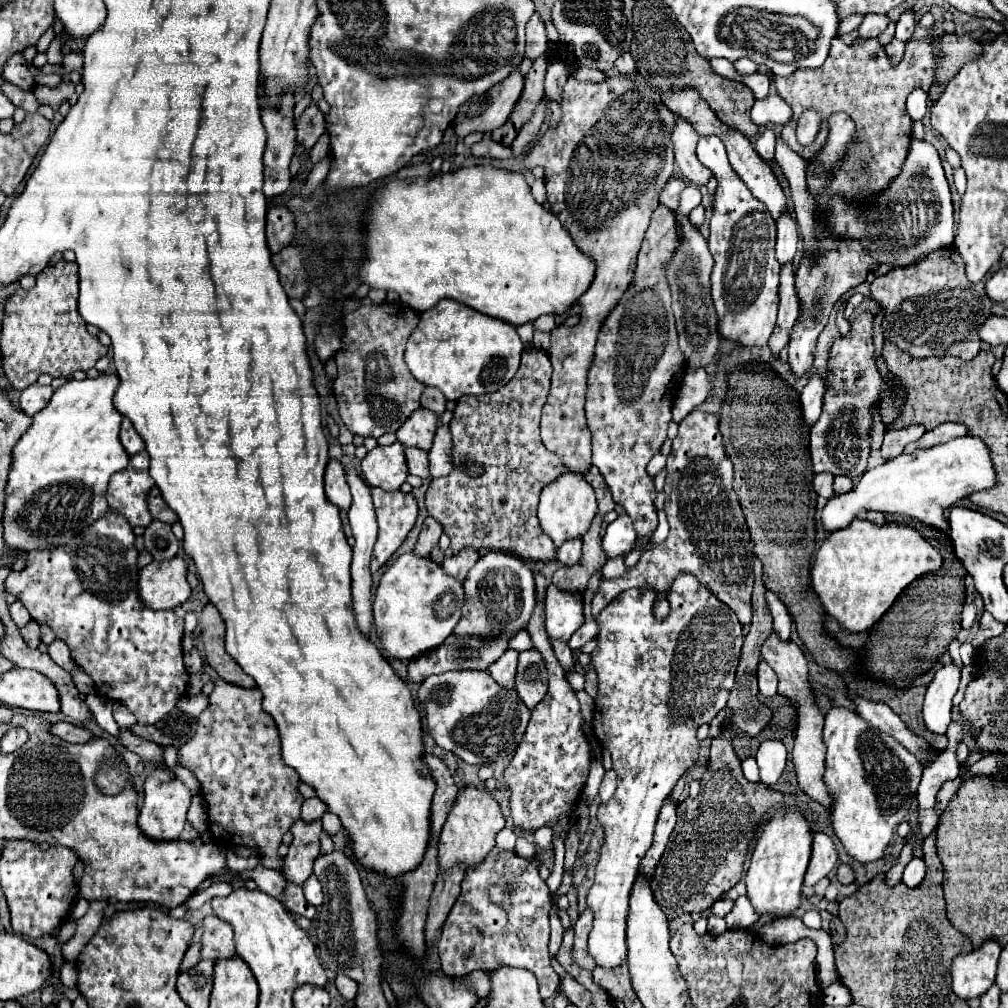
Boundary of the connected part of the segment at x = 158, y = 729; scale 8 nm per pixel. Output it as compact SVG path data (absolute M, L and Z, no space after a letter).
M174 709L170 713L170 721L166 717L166 719L158 721L156 725L140 725L140 723L136 723L136 725L132 725L128 729L132 733L136 733L138 737L142 737L142 739L158 743L160 747L168 747L168 745L180 747L180 745L188 743L190 737L194 735L194 731L196 731L196 717L180 713L180 711Z

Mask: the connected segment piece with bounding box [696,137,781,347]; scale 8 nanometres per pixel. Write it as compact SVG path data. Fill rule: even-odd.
M700 137L696 155L704 167L708 167L718 179L714 193L714 207L710 219L710 253L714 257L712 267L712 301L718 313L718 331L724 339L744 347L766 347L774 327L778 311L778 275L781 265L775 258L776 223L762 201L754 201L748 187L732 171L724 144L718 137Z

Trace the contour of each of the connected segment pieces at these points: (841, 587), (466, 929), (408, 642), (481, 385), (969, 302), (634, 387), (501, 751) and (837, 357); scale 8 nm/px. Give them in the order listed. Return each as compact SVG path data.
M856 519L850 527L824 539L816 553L810 583L826 615L834 617L846 631L860 633L890 609L908 583L924 573L938 571L940 565L940 553L914 527L898 523L878 527L866 519Z
M496 847L462 881L462 891L440 929L438 953L444 973L466 975L476 969L492 971L500 965L528 969L536 975L542 999L558 993L560 977L550 967L550 889L538 875L538 859L502 853Z
M414 553L400 555L388 571L380 579L380 587L376 589L374 595L374 627L378 633L378 639L382 643L382 649L400 661L414 659L430 649L436 649L456 627L460 615L462 615L462 605L464 605L464 589L462 583L458 583L454 577L446 575L442 567L432 563L430 559L416 557Z
M442 299L438 305L420 315L420 323L408 339L404 361L418 381L440 389L446 399L456 401L464 395L484 395L504 387L518 371L522 349L524 343L520 341L516 327L512 327L510 323L474 311L472 307L466 307L454 299Z
M942 249L936 251L934 255L926 257L914 267L908 269L894 269L888 271L882 277L876 277L874 283L870 285L870 297L884 309L884 319L882 319L882 329L884 329L884 339L892 341L898 349L904 349L910 357L924 359L924 357L960 357L968 361L968 355L980 353L982 341L976 335L976 329L992 317L992 299L986 295L984 281L980 283L970 283L964 271L964 261L954 249Z
M658 205L656 211L652 213L650 227L646 231L646 237L638 253L634 279L628 291L620 297L614 311L608 315L600 331L594 363L588 373L586 419L592 431L592 463L604 475L614 501L620 503L626 509L626 513L632 517L632 525L638 537L652 535L658 525L656 507L654 507L656 489L654 489L654 479L646 473L646 465L660 451L660 445L666 439L666 429L668 423L672 421L670 409L674 403L676 385L684 377L684 357L678 349L678 335L674 329L674 315L670 309L670 287L664 275L664 265L672 257L676 247L678 241L676 241L674 217L664 205Z
M446 671L432 675L420 685L418 703L424 711L428 733L438 747L452 747L452 751L464 747L482 757L482 765L512 757L530 719L530 711L518 693L502 689L486 671Z
M862 313L862 315L858 315L856 317L856 321L852 323L852 327L850 327L850 333L846 333L842 339L836 339L834 341L834 345L832 345L832 349L830 349L830 381L832 381L832 385L828 387L828 391L826 391L826 395L824 395L824 405L822 405L822 415L820 415L820 419L818 419L818 423L810 429L810 459L812 459L812 467L814 467L814 473L832 473L832 475L848 475L848 477L852 477L852 479L856 479L856 477L860 477L864 471L866 471L866 463L868 463L868 455L870 455L870 429L872 429L872 413L870 413L870 409L872 409L872 405L874 405L874 401L884 393L884 389L886 389L886 383L882 381L882 377L880 377L880 373L878 373L878 369L876 369L876 363L874 363L874 345L872 345L872 315L870 313Z

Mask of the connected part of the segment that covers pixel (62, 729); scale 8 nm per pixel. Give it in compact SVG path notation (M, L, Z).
M56 723L52 727L52 733L58 735L60 739L68 741L68 743L84 743L88 739L94 739L94 735L88 729L72 725L72 723Z

